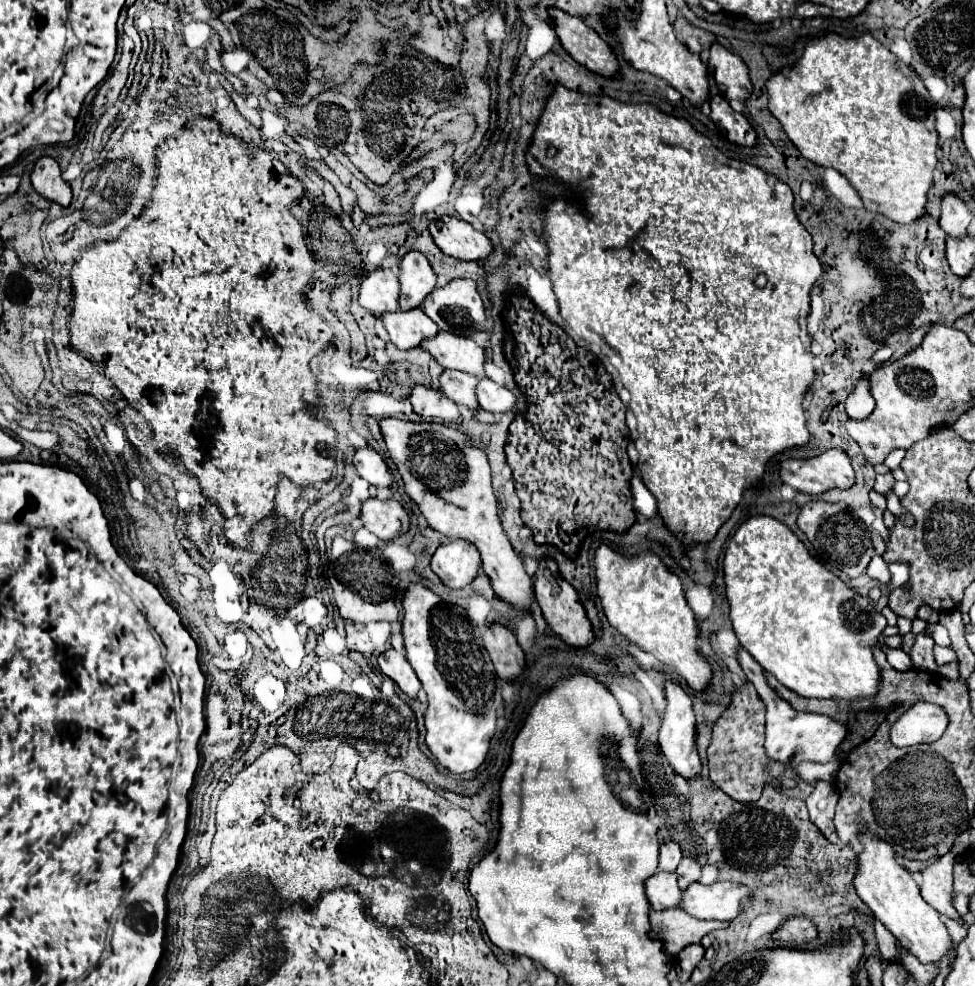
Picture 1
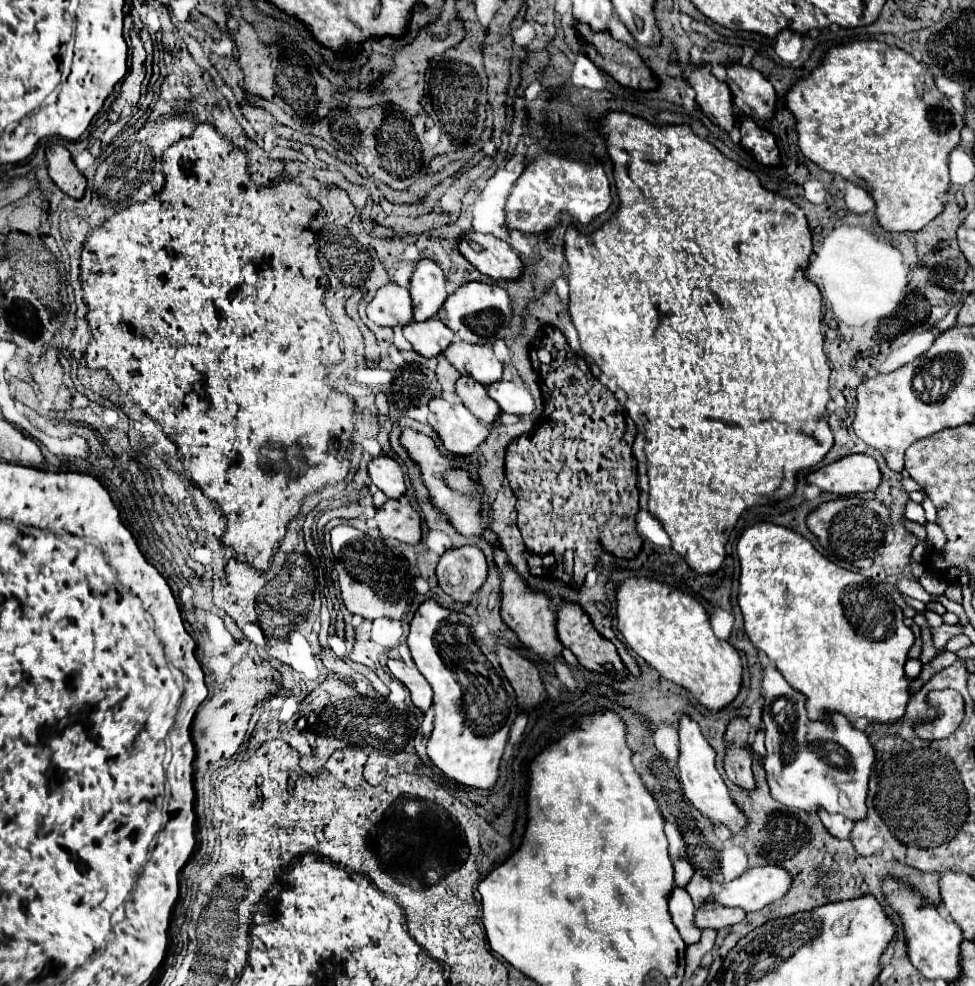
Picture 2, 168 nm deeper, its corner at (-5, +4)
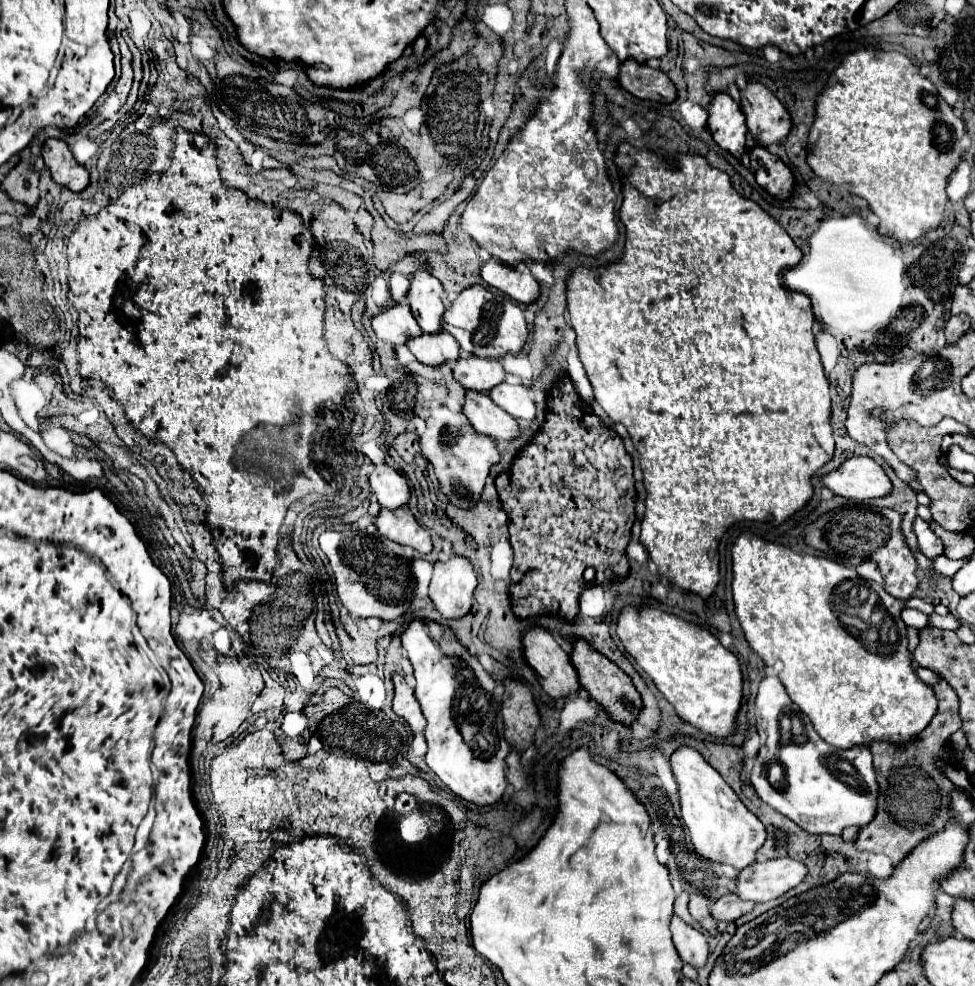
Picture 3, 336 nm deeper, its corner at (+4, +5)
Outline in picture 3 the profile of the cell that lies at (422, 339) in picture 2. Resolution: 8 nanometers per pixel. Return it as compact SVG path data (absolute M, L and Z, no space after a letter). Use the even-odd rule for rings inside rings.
M423 334L419 338L411 338L407 342L409 350L415 354L415 358L425 366L441 366L445 362L453 362L459 358L459 344L451 338L451 334Z

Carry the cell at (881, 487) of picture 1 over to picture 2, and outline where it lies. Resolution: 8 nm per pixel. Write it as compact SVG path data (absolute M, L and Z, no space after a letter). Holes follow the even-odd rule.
M906 501L906 519L924 525L924 523L926 523L926 515L924 515L922 505L918 505L918 503L914 503L914 501Z

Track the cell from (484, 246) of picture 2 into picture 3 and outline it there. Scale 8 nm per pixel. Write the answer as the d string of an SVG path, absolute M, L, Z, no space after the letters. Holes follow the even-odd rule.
M491 258L483 264L481 276L489 286L499 288L521 304L533 304L541 296L541 286L525 264L505 266L501 260Z

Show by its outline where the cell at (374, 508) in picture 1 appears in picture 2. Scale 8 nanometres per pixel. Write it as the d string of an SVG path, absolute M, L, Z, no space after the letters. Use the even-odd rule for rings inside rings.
M388 499L376 509L376 523L384 537L398 539L402 543L420 541L420 515L410 505L402 505L398 499Z

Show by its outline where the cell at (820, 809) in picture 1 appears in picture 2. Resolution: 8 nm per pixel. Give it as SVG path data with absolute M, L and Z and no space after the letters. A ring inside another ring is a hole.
M818 811L818 817L820 817L820 821L824 823L824 827L826 827L834 837L838 837L838 839L848 839L848 835L850 835L850 831L852 831L852 827L854 827L854 823L850 823L846 817L842 817L842 815L838 815L838 813L830 815L830 813L826 813L826 811Z

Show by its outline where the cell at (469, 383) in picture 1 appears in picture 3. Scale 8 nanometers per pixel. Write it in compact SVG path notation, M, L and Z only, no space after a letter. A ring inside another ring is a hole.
M467 390L463 412L479 434L503 442L511 442L521 436L521 428L517 420L509 416L505 410L501 410L487 394Z

